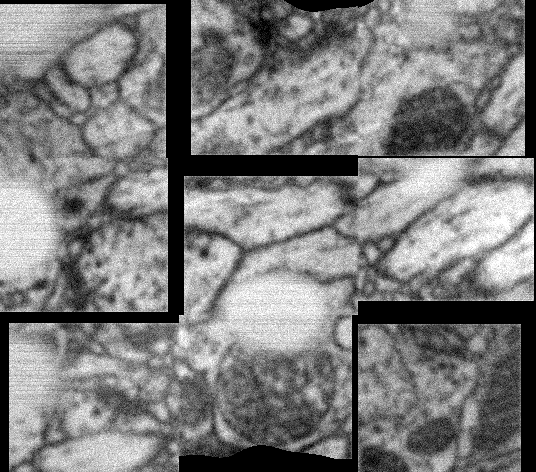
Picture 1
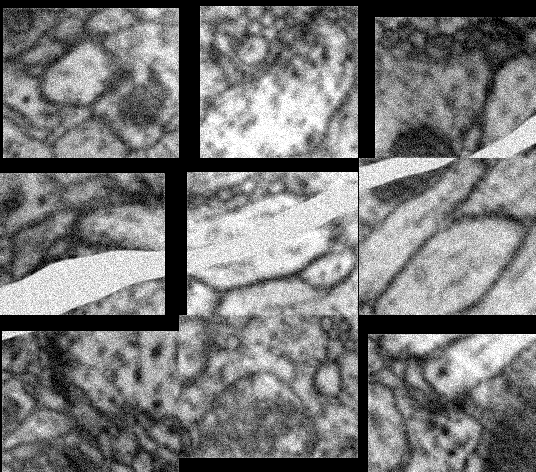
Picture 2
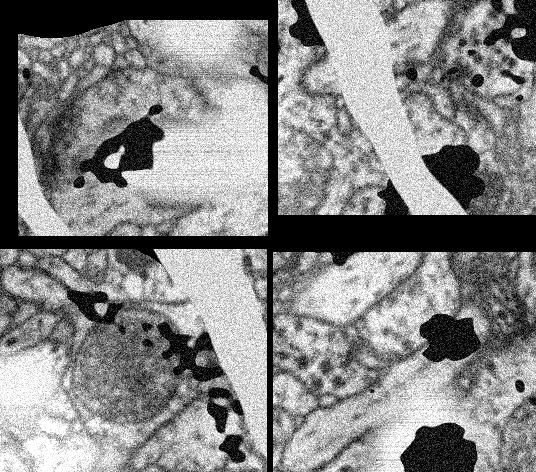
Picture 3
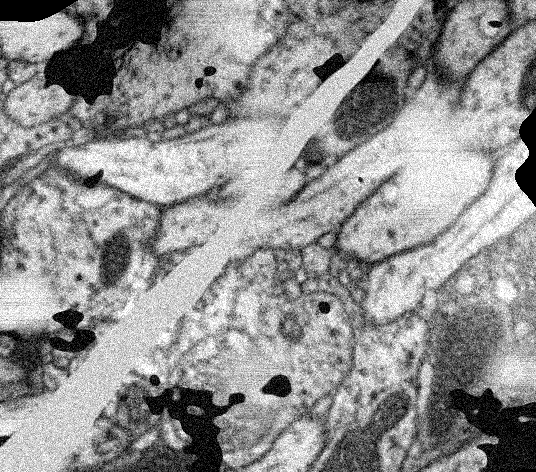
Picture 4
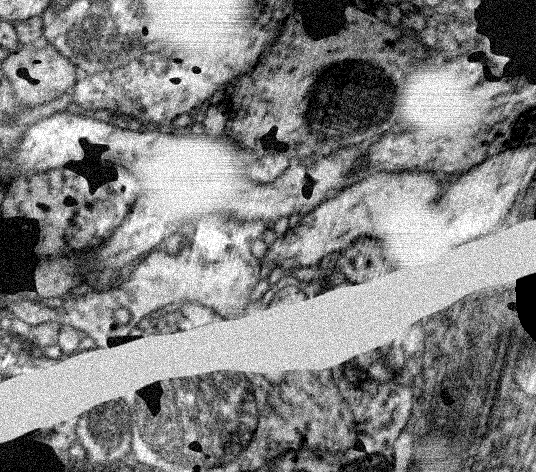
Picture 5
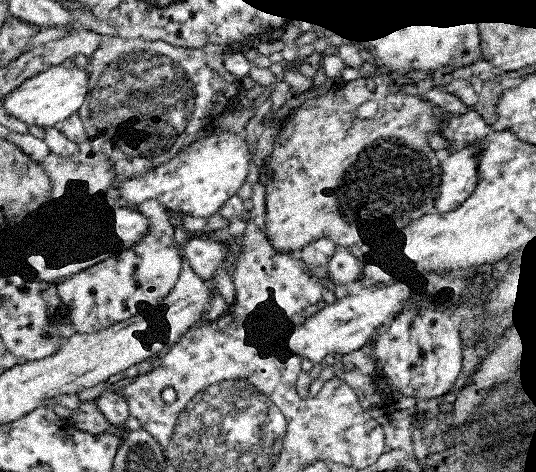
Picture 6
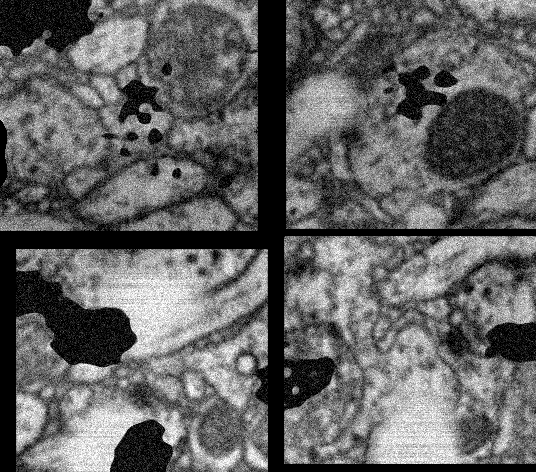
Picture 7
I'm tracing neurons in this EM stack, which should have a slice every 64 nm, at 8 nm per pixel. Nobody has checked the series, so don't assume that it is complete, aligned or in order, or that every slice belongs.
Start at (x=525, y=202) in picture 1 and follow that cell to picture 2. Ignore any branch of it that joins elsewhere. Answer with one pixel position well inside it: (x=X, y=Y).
(x=456, y=269)

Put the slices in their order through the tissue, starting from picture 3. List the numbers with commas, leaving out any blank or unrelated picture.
3, 6, 7, 5, 1, 2, 4

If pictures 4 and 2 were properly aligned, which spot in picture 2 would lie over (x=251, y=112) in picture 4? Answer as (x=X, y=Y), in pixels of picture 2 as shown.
(x=315, y=181)

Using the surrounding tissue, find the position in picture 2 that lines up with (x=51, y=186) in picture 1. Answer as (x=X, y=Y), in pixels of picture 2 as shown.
(x=2, y=224)

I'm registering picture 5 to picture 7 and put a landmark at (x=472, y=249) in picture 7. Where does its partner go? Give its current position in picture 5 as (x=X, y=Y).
(x=347, y=215)

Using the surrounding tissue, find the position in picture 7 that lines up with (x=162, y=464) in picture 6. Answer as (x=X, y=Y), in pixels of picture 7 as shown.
(x=240, y=434)

